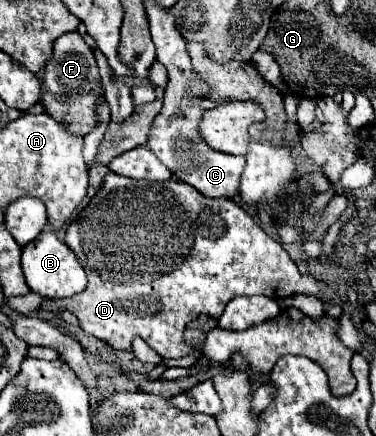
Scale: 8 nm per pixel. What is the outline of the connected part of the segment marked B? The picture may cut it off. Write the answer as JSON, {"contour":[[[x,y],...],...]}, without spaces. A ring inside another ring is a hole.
{"contour":[[[50,231],[40,233],[40,237],[36,237],[36,241],[30,241],[26,247],[22,247],[22,273],[26,277],[30,291],[38,293],[44,299],[72,297],[86,289],[84,267],[78,263],[76,255],[68,249],[68,245],[62,243]]]}

